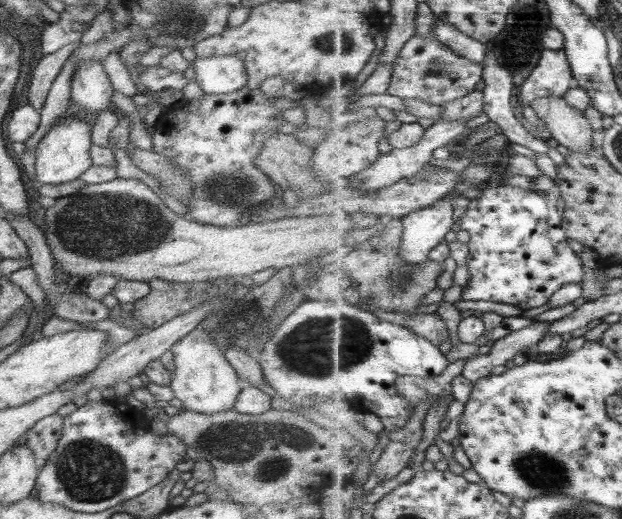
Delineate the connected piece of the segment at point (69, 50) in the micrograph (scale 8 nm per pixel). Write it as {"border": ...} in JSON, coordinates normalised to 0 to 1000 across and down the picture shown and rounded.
{"border":[[[129,77],[100,89],[87,102],[74,104],[63,114],[61,123],[55,129],[48,152],[48,170],[40,195],[51,206],[64,214],[74,198],[84,160],[87,160],[93,143],[100,137],[103,123],[108,119],[119,96],[130,87]]]}

